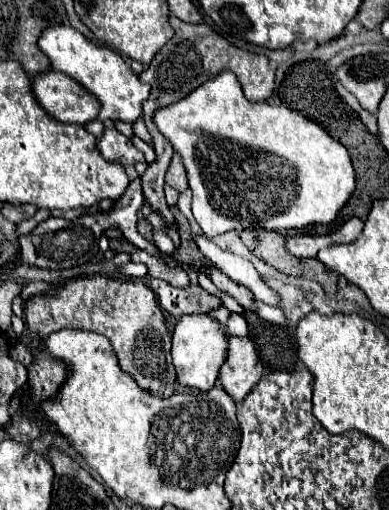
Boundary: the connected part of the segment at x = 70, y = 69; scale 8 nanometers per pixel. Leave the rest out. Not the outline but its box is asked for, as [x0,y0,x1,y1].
[38,24,150,124]

